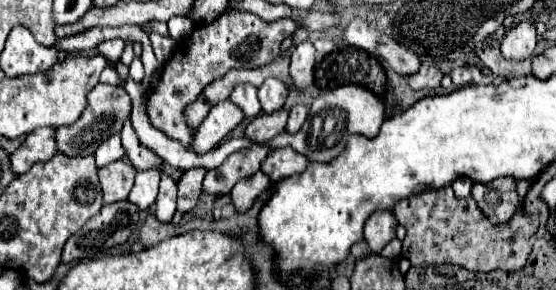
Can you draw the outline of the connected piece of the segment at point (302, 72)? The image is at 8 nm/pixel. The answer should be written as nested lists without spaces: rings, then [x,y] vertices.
[[[303,41],[293,49],[289,67],[289,75],[297,91],[303,91],[313,85],[313,69],[315,69],[315,47],[311,41]]]

